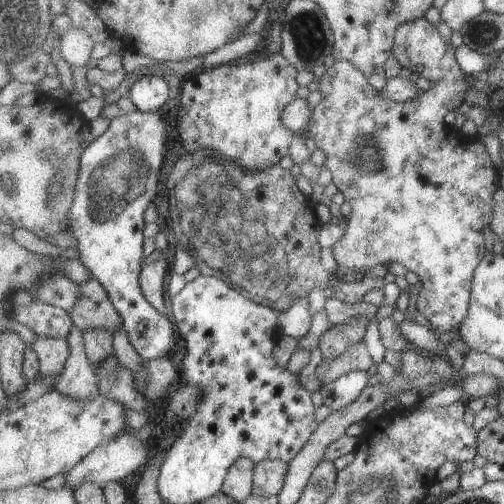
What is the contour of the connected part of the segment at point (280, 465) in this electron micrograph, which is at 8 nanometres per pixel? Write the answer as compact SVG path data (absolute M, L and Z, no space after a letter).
M268 459L257 463L254 469L253 494L261 497L278 497L286 486L290 464L281 459Z

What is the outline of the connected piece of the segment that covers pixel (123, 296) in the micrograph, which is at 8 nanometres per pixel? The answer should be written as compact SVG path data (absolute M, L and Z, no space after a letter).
M137 109L114 116L107 132L82 155L75 199L67 216L67 231L77 238L78 261L107 290L123 318L123 329L143 362L170 357L177 342L176 322L155 309L140 282L146 258L145 210L157 196L157 180L171 132L171 122L159 112Z

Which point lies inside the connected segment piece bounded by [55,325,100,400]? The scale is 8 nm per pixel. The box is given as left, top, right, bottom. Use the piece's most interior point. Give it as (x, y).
(79, 379)

